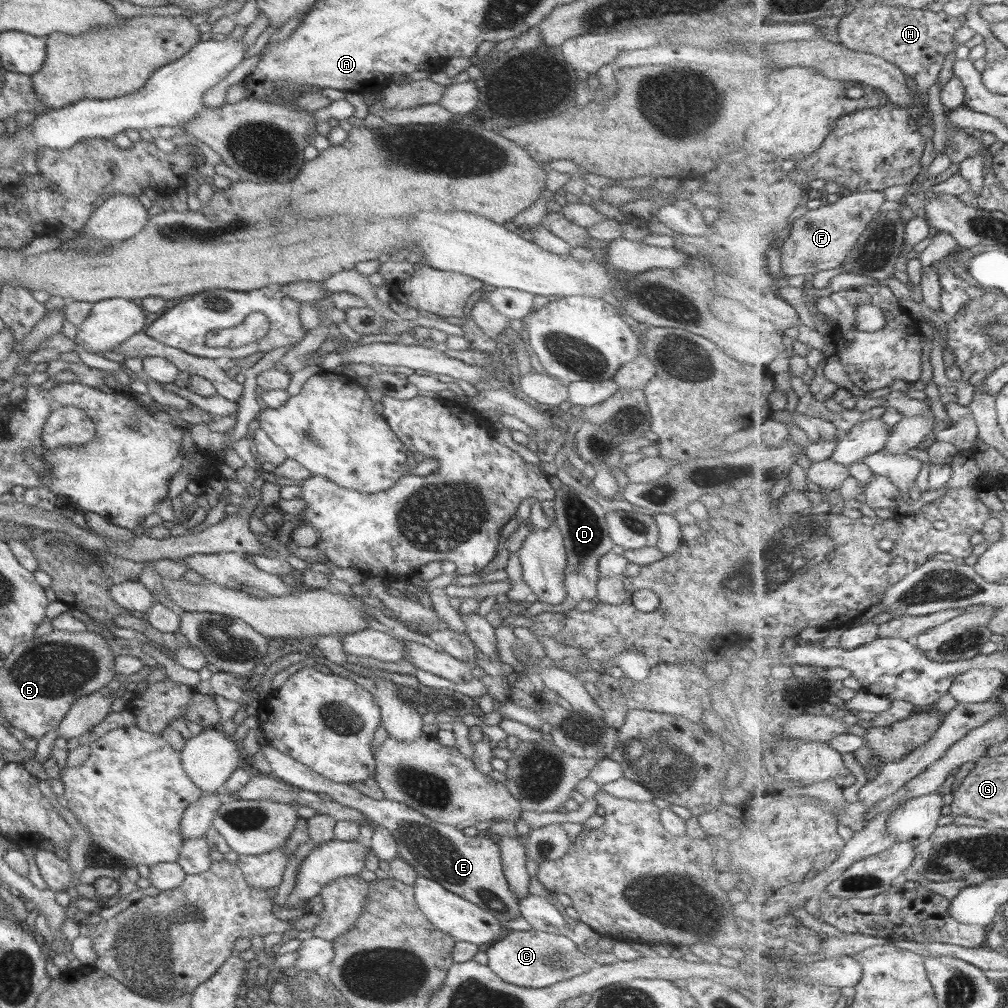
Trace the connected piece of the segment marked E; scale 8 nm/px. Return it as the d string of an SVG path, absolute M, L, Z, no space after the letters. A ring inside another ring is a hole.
M267 744L262 746L261 752L263 753L263 758L269 764L269 774L272 777L305 792L327 794L329 800L360 812L371 826L377 825L389 830L395 844L397 844L398 857L407 862L407 864L410 864L411 868L419 876L438 882L445 890L449 890L453 894L467 899L467 902L475 903L477 906L482 907L483 910L490 911L501 924L505 924L509 919L513 920L513 918L520 916L519 900L509 890L507 881L502 873L499 844L497 845L495 842L491 842L488 837L481 837L476 834L476 836L470 838L469 836L463 835L461 830L457 830L455 827L433 822L425 818L422 814L419 814L419 812L409 808L407 805L401 804L401 802L372 799L363 796L363 794L358 793L351 785L331 782L323 778L320 774L308 769L304 764L293 760L293 758L286 754L281 754L278 750L271 748Z

